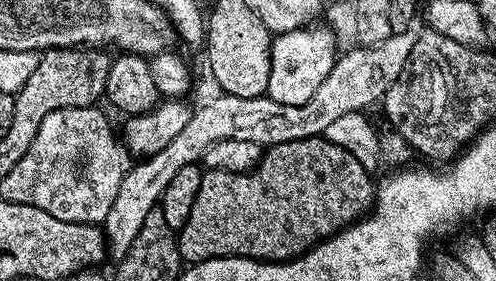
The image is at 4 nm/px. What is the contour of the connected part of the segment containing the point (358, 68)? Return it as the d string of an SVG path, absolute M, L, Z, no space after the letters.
M410 28L398 34L392 34L387 40L383 40L383 44L378 46L360 45L356 48L357 50L349 50L346 54L344 51L334 62L333 70L327 76L327 80L323 80L323 84L319 84L315 96L311 96L311 100L307 100L303 104L279 104L267 96L244 98L221 92L218 93L218 98L211 99L206 106L196 107L191 120L187 120L186 126L183 127L183 132L179 132L179 136L175 136L175 140L171 140L171 144L167 144L167 148L163 148L163 152L138 161L133 164L137 166L130 165L126 169L123 184L119 184L119 192L115 192L111 212L107 212L103 223L108 253L112 257L114 254L114 259L117 260L124 258L125 253L131 248L131 244L135 244L135 236L139 236L139 228L143 228L143 220L147 220L147 216L152 210L158 209L163 192L167 188L167 184L171 184L175 172L179 172L179 168L187 168L187 164L192 162L200 163L205 157L205 151L215 144L219 144L219 140L255 140L255 144L268 148L275 144L283 144L287 140L316 138L324 135L325 129L330 127L339 116L368 111L368 106L373 106L376 102L378 105L391 88L391 84L395 84L395 80L399 80L411 52L415 48L417 35L418 31Z

